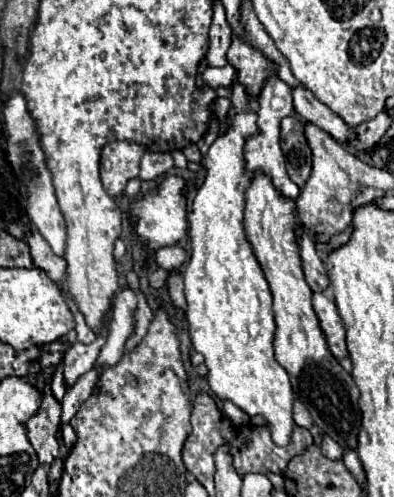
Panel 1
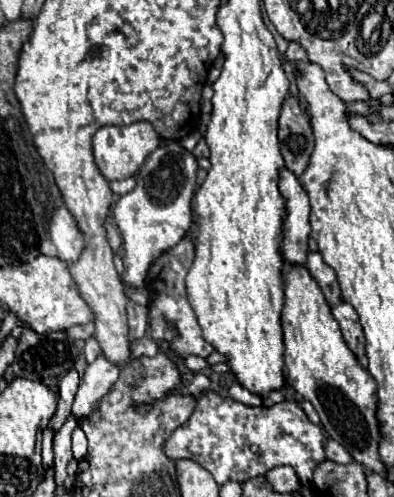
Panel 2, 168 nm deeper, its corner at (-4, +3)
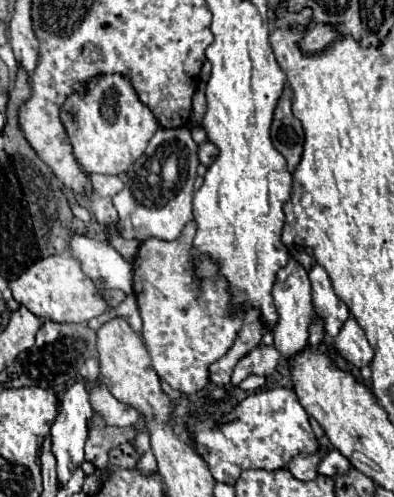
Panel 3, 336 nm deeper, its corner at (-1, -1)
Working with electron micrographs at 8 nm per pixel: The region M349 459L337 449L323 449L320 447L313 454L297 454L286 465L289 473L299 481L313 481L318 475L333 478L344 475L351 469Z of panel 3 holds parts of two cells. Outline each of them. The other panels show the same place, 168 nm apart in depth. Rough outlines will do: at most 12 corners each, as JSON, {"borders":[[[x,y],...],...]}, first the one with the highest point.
{"borders":[[[325,449],[297,454],[286,468],[299,481],[313,481]],[[325,449],[318,475],[333,478],[351,469],[337,449]]]}

